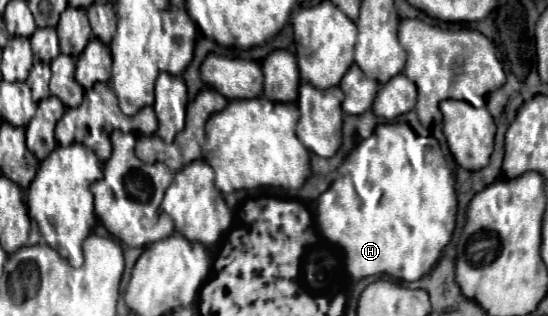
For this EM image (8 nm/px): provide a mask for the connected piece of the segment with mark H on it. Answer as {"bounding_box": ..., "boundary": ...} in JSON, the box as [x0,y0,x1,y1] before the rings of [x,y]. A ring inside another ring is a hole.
{"bounding_box":[316,122,456,282],"boundary":[[[386,122],[386,124],[380,124],[376,126],[374,134],[366,140],[362,140],[348,156],[346,160],[342,162],[342,166],[336,170],[336,178],[334,182],[330,184],[330,188],[318,198],[318,208],[316,208],[316,224],[318,228],[322,230],[322,234],[344,248],[346,252],[346,268],[350,272],[352,278],[366,278],[366,276],[376,276],[376,274],[390,274],[392,278],[398,278],[398,280],[404,280],[404,282],[416,282],[420,280],[424,274],[428,274],[434,264],[438,262],[444,246],[450,242],[452,238],[452,232],[455,228],[456,218],[456,192],[454,192],[454,176],[446,164],[446,158],[442,154],[442,148],[438,144],[438,140],[434,136],[429,136],[432,133],[433,126],[424,126],[424,130],[416,132],[412,130],[406,122]]]}

